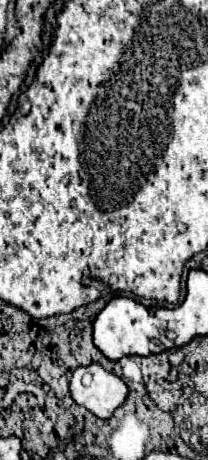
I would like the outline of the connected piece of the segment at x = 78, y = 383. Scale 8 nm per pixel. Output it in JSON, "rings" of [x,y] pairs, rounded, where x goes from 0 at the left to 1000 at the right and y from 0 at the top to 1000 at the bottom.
{"rings":[[[442,789],[356,807],[337,824],[337,859],[365,880],[413,885],[462,907],[529,911],[615,863],[615,841],[577,820],[519,811],[490,793]]]}

